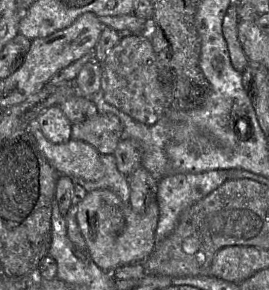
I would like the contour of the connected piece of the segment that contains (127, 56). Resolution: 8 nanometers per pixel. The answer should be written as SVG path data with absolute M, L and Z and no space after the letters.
M122 35L121 41L101 64L101 93L104 100L137 122L152 125L167 113L167 100L159 82L157 58L147 35Z

